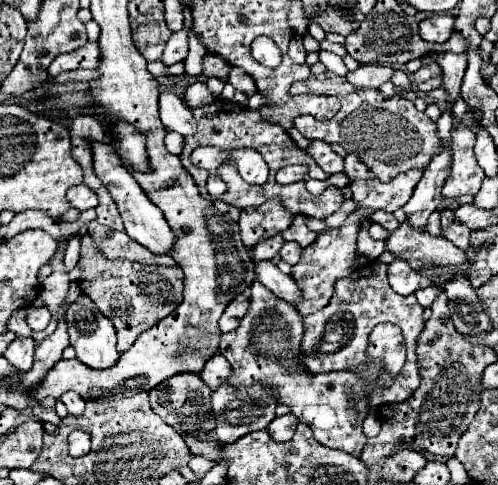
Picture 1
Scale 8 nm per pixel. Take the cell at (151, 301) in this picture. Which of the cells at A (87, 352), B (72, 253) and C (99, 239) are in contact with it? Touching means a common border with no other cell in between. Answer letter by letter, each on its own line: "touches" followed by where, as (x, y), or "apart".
A: touches (105, 317)
B: touches (80, 250)
C: touches (123, 258)

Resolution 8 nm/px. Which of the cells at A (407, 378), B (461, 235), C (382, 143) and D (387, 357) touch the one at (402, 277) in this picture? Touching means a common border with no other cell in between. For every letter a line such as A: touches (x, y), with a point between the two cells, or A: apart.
A: touches (392, 287)
B: apart
C: apart
D: apart

